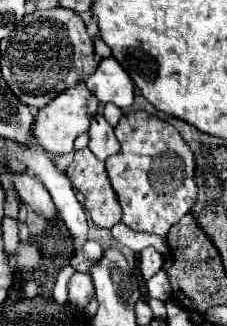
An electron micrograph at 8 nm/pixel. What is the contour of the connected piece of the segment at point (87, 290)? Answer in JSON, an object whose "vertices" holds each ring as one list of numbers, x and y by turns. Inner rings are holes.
{"vertices":[[73,273,69,279,69,303,83,309,95,295,95,289,91,285,89,273]]}

